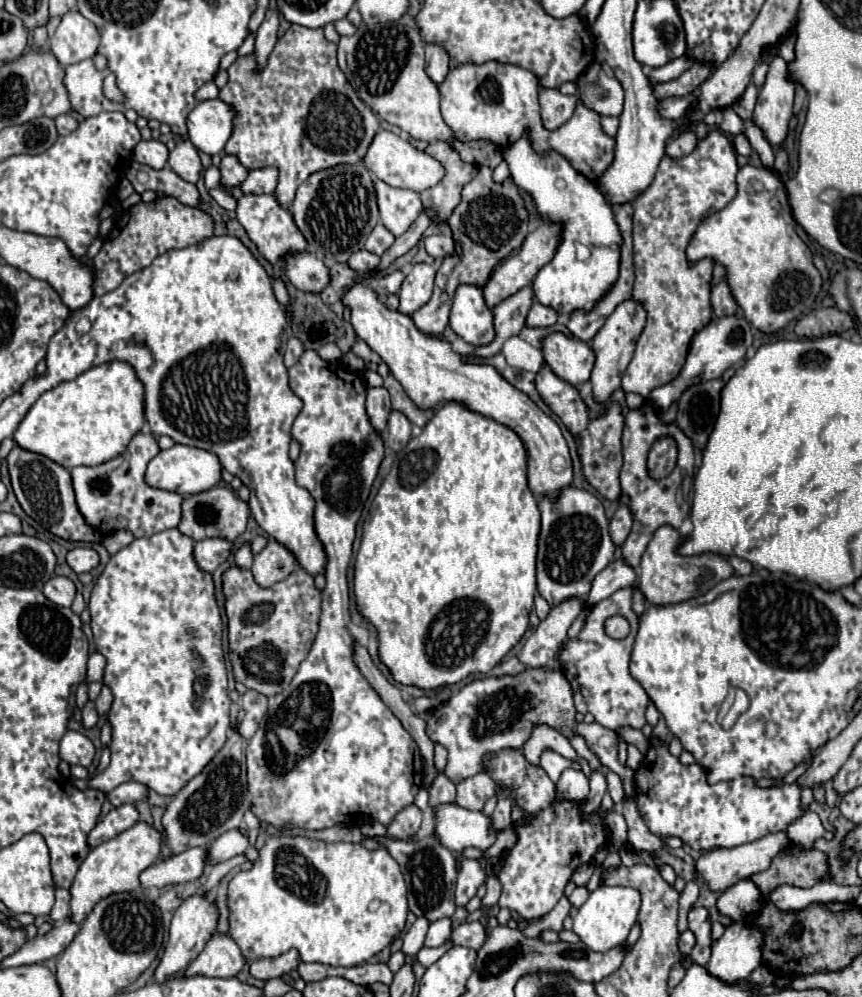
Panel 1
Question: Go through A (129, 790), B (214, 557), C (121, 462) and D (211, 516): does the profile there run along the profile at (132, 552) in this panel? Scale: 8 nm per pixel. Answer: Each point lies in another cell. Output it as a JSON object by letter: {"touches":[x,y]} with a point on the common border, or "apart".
{"A":{"touches":[127,782]},"B":{"touches":[197,562]},"C":{"touches":[157,532]},"D":{"touches":[186,534]}}

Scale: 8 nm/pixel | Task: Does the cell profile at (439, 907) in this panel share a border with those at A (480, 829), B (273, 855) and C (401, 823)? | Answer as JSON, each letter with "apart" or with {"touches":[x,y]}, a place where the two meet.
{"A":{"touches":[443,845]},"B":{"touches":[400,872]},"C":{"touches":[402,839]}}

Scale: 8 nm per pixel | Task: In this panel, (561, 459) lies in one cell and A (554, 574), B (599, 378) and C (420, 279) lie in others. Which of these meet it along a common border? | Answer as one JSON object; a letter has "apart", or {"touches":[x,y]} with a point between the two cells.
{"A":{"touches":[557,496]},"B":"apart","C":{"touches":[403,313]}}

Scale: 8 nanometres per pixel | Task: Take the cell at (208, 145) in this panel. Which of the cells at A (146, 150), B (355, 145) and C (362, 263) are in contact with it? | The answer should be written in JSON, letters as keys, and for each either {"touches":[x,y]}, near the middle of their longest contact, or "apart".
{"A":"apart","B":{"touches":[231,120]},"C":"apart"}

